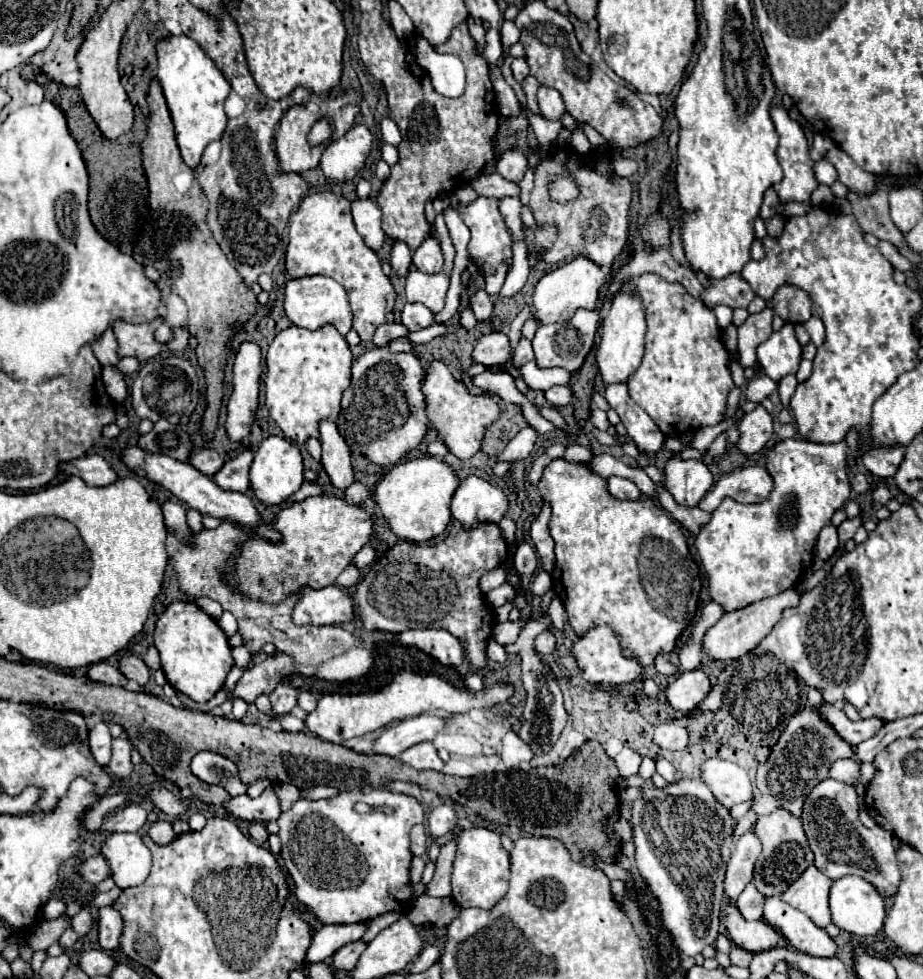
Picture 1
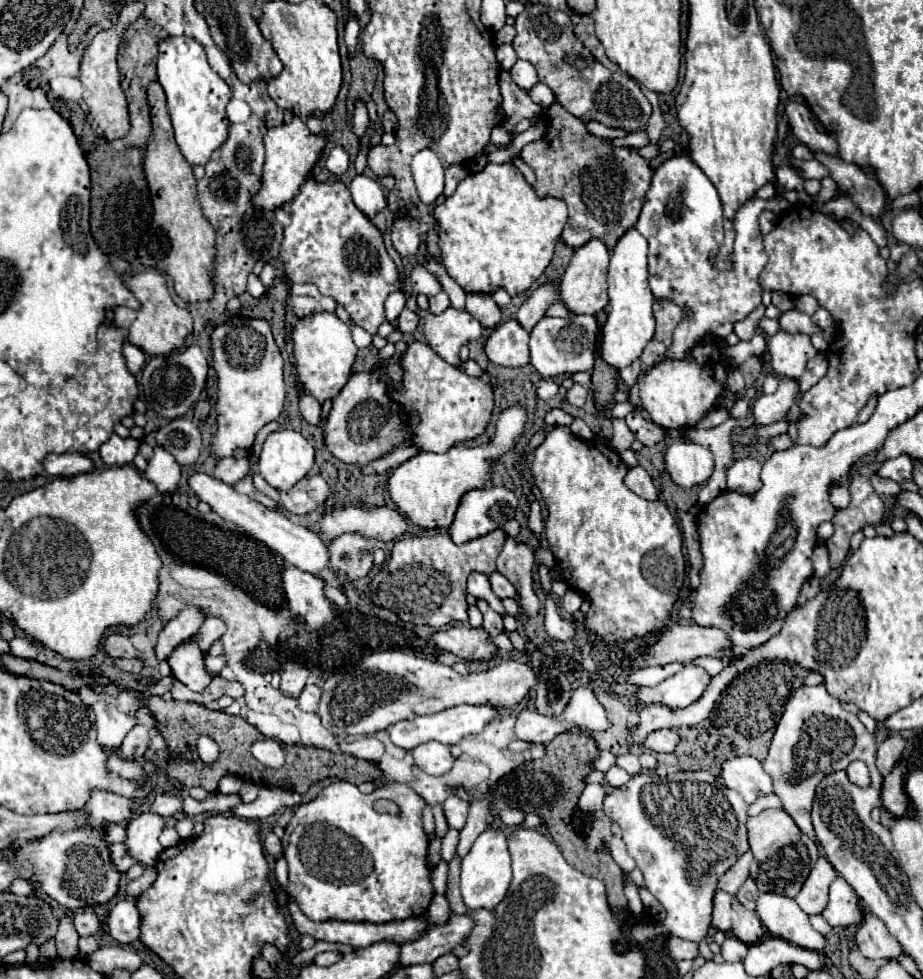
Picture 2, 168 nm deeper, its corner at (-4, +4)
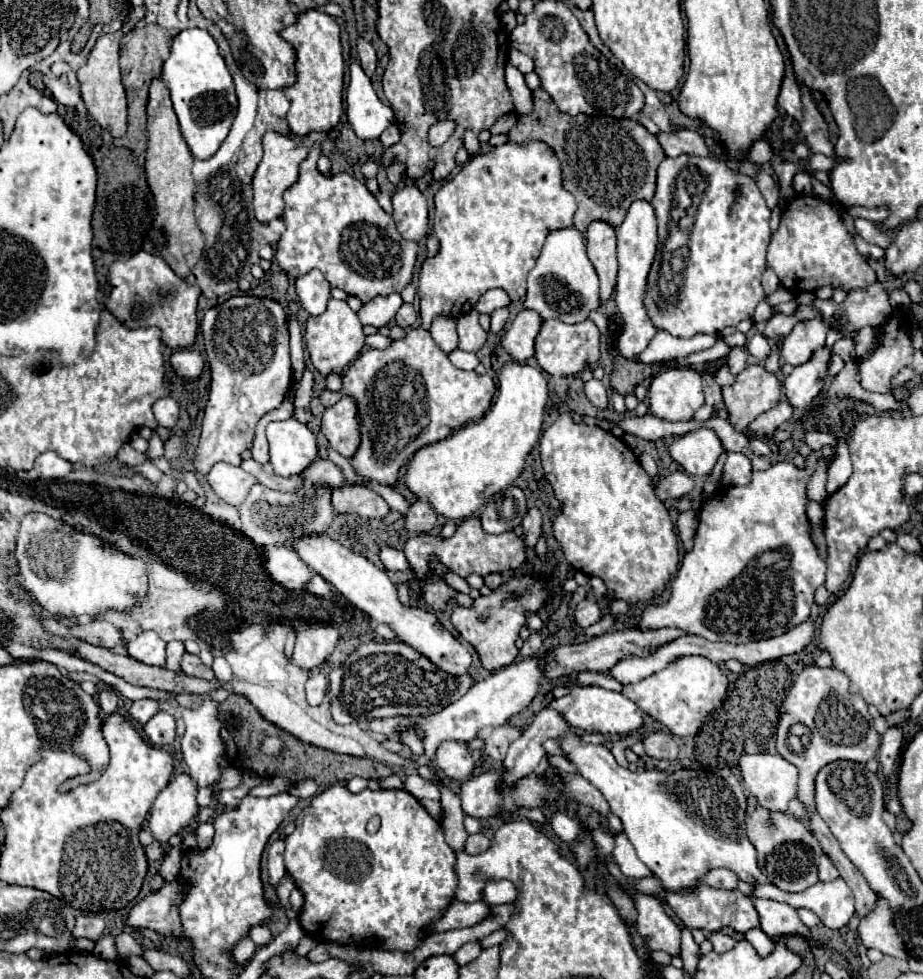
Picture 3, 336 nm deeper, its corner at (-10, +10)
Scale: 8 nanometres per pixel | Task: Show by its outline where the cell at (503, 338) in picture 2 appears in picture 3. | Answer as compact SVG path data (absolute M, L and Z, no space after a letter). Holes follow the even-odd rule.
M521 310L509 330L503 334L503 348L513 356L517 362L525 362L535 354L535 338L541 330L543 318L535 310Z

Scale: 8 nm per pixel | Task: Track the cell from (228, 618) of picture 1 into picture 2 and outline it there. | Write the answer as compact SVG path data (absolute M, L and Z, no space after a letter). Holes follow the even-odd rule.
M209 616L203 626L199 628L199 634L195 636L199 648L203 650L203 654L207 654L207 650L211 648L211 644L223 634L223 630L227 630L227 624L223 622L223 618L219 616Z

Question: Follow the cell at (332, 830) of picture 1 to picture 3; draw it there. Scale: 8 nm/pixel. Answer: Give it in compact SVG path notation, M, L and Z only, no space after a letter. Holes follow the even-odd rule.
M341 784L331 786L325 792L313 796L311 804L305 806L303 812L299 814L299 818L295 822L295 832L285 838L285 868L287 868L287 874L295 880L297 888L305 896L303 910L299 912L299 924L305 930L305 934L311 936L317 942L333 940L335 944L357 944L357 946L367 946L367 948L393 948L393 950L399 950L399 952L413 952L413 948L417 948L417 944L421 944L421 940L425 940L425 936L427 936L425 928L433 920L439 920L443 916L445 908L455 898L455 888L457 888L457 874L455 874L455 868L453 868L455 862L457 862L457 856L447 846L441 824L433 816L429 816L429 812L419 804L419 800L415 796L411 796L407 790L377 790L377 792L363 790L361 794L351 794ZM371 816L379 816L379 820L381 820L381 828L375 834L367 834L367 830L365 830Z

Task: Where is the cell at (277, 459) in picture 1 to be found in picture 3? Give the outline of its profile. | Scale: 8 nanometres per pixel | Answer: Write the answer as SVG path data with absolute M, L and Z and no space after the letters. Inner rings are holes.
M295 418L269 422L267 440L271 466L279 476L295 476L317 458L315 434Z

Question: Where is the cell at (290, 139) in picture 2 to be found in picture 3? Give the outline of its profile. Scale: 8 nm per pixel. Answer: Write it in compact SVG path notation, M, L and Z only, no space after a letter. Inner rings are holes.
M267 132L263 136L263 158L253 174L253 208L255 208L255 218L261 224L271 222L273 218L279 218L283 214L283 192L291 188L297 182L297 172L299 164L305 160L309 148L301 146L305 138L297 136L281 136L277 132Z

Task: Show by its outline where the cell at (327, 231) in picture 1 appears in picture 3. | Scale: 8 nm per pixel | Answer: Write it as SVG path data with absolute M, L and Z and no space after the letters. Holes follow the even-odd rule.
M313 144L299 166L299 180L283 192L283 222L287 230L277 242L275 258L279 266L291 278L317 268L333 288L341 288L361 302L369 302L379 294L401 292L413 278L419 244L405 240L397 232L393 218L377 204L365 182L349 174L319 174L319 156L319 144Z

